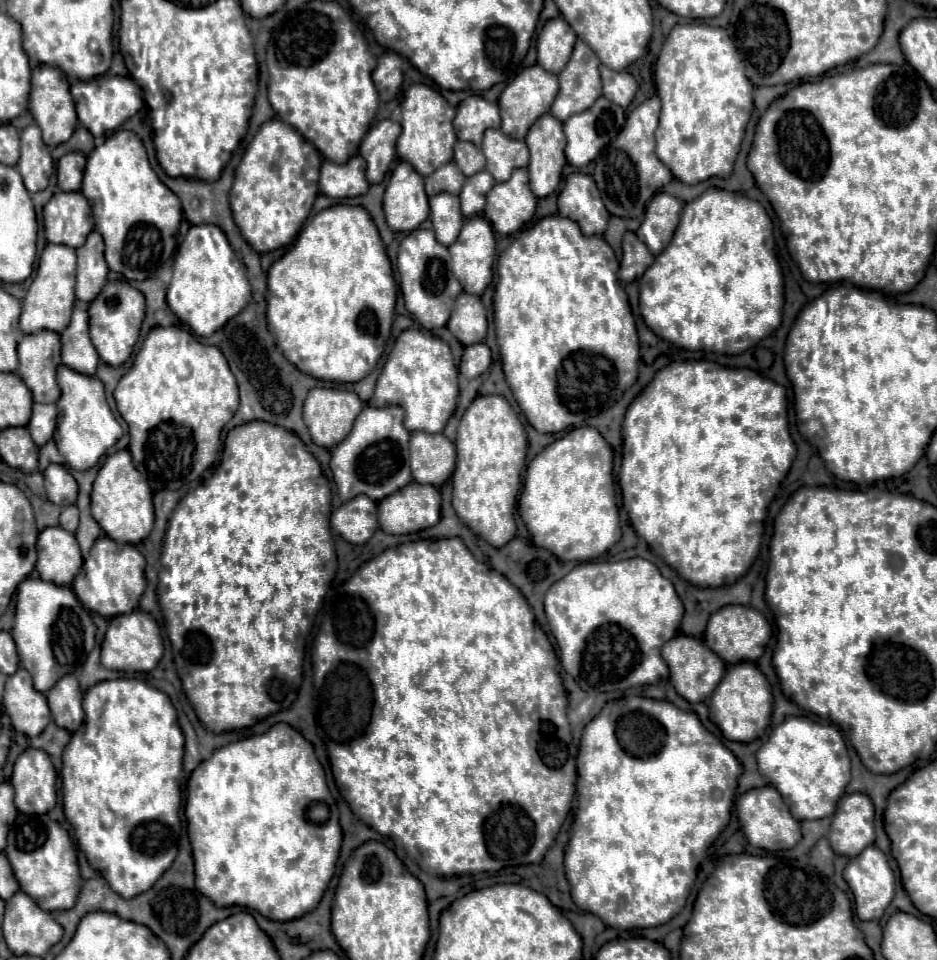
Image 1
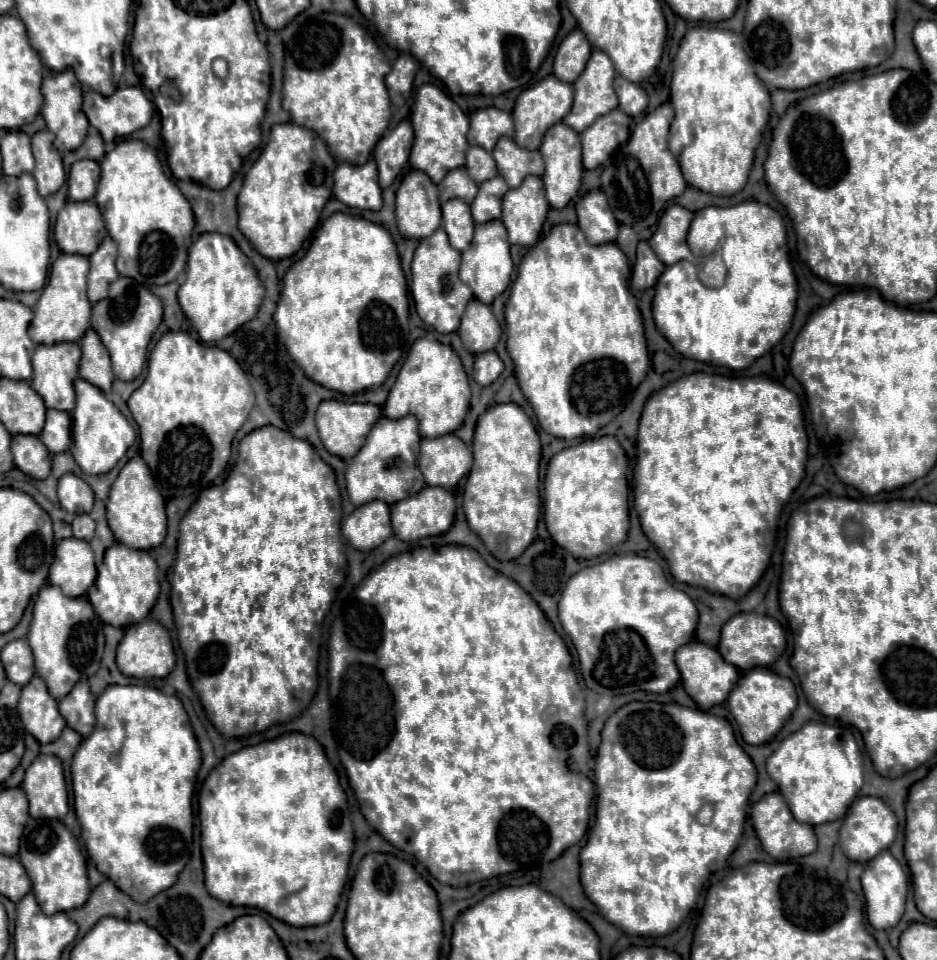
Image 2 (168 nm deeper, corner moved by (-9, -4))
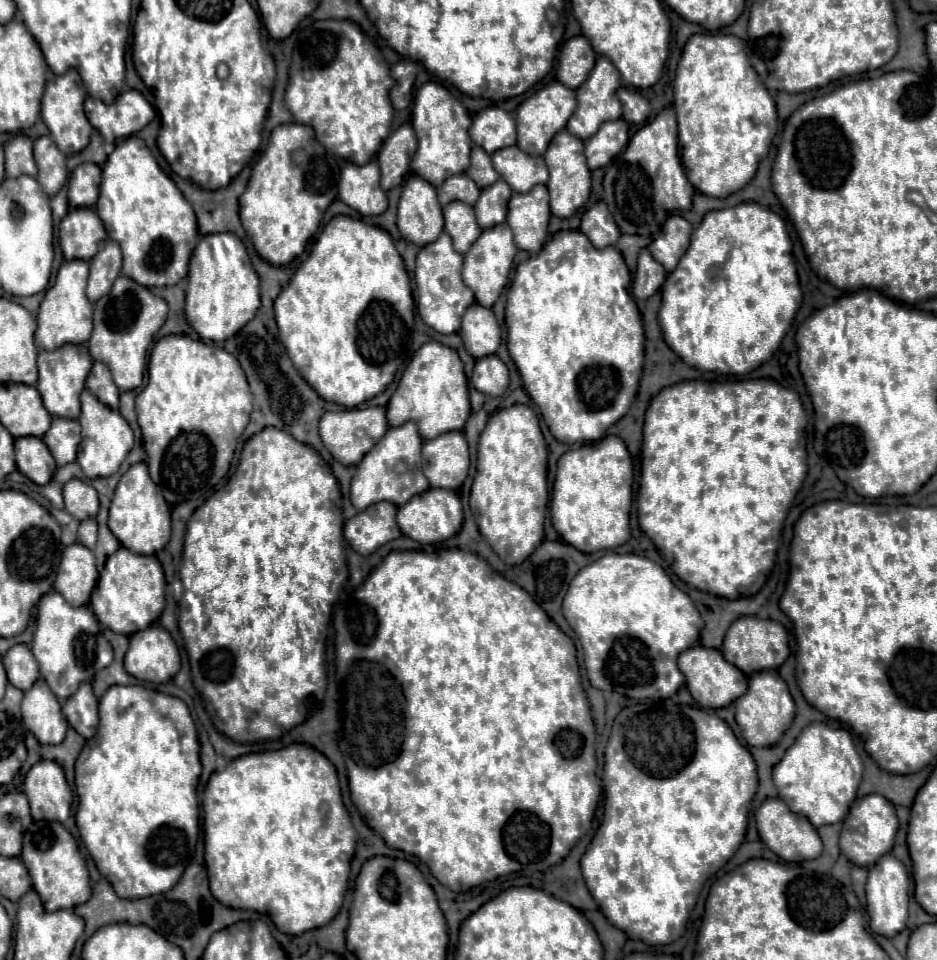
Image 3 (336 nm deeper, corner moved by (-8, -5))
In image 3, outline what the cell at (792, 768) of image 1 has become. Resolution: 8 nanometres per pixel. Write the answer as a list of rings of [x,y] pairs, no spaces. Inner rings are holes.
[[[811,722],[809,726],[805,726],[797,736],[797,740],[793,742],[793,746],[787,748],[785,756],[773,766],[773,782],[779,790],[779,798],[787,802],[791,812],[807,818],[815,828],[825,824],[835,824],[845,818],[851,802],[857,796],[861,774],[863,774],[863,762],[853,746],[851,734],[845,728],[829,728],[823,722]]]

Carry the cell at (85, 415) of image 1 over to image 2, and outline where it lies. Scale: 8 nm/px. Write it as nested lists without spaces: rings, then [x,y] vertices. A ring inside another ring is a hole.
[[[76,379],[76,409],[72,413],[74,427],[72,427],[72,455],[78,463],[78,467],[86,475],[102,475],[116,467],[116,463],[126,455],[128,447],[132,447],[136,439],[136,431],[128,423],[128,419],[118,411],[118,407],[108,401],[108,397],[96,389],[94,385],[88,385],[84,379]]]

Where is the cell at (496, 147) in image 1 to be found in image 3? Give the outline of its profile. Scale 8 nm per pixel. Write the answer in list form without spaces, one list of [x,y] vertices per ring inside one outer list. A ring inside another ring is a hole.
[[[507,146],[491,154],[493,166],[499,176],[511,186],[513,192],[527,192],[535,184],[547,182],[547,166],[543,158],[531,158],[517,146]]]

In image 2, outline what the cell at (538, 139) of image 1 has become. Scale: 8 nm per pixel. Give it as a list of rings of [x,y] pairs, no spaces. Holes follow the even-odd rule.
[[[556,123],[544,135],[540,153],[542,153],[542,159],[546,163],[546,173],[544,173],[542,181],[544,181],[544,187],[546,187],[548,203],[554,209],[564,209],[578,195],[578,189],[580,189],[580,183],[582,183],[584,167],[582,167],[582,157],[580,157],[580,135],[572,127],[564,125],[564,123]]]

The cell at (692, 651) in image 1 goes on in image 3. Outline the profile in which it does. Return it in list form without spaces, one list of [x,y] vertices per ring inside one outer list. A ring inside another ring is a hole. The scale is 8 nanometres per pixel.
[[[697,644],[683,650],[683,654],[679,654],[677,658],[677,664],[679,664],[679,670],[687,678],[687,688],[691,696],[701,708],[729,706],[735,698],[739,698],[739,694],[743,694],[743,690],[747,690],[747,676],[739,668],[731,666],[719,650],[711,650]]]

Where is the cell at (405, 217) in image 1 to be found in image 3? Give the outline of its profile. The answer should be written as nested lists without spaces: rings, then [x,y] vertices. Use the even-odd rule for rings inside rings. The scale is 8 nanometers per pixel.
[[[419,176],[407,178],[397,208],[397,228],[407,242],[417,246],[433,242],[443,232],[441,204],[427,180]]]

